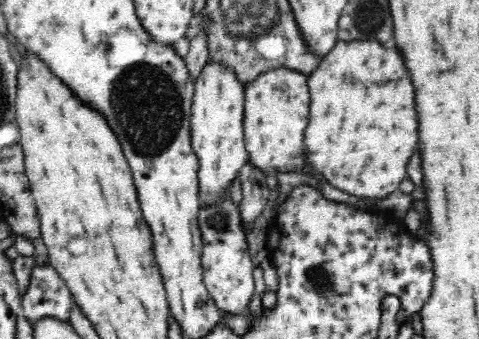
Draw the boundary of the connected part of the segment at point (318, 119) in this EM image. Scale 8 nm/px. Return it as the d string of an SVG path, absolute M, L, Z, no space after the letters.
M359 39L359 40L338 40L328 55L323 57L318 70L309 74L308 87L310 90L310 119L305 129L305 147L308 150L307 163L312 166L315 175L324 182L330 183L335 188L367 200L386 199L393 191L399 188L400 182L407 178L406 167L410 163L410 157L414 155L418 147L418 111L416 111L416 89L410 81L410 73L406 73L406 59L400 53L398 47L386 47L382 40Z

